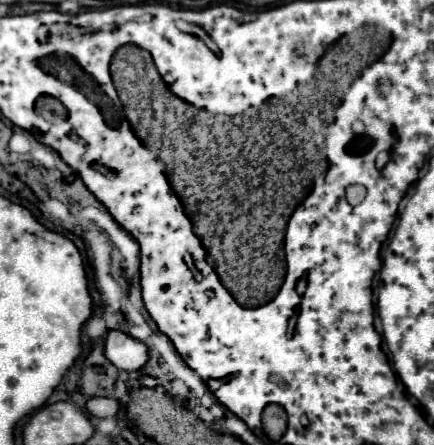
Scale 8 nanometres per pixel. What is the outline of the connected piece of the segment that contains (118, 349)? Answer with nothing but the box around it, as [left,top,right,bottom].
[106,330,150,372]

